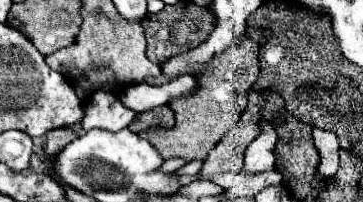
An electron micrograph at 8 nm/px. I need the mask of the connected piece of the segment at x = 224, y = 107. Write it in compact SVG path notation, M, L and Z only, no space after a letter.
M244 35L240 41L236 41L226 53L220 53L206 71L202 73L190 73L198 77L198 93L190 93L190 97L178 97L170 101L170 109L174 111L176 125L170 129L164 127L152 127L142 131L140 135L148 139L164 159L170 157L184 157L188 161L192 159L206 159L210 149L216 147L216 143L236 127L244 107L246 107L246 95L254 87L258 79L258 41Z

